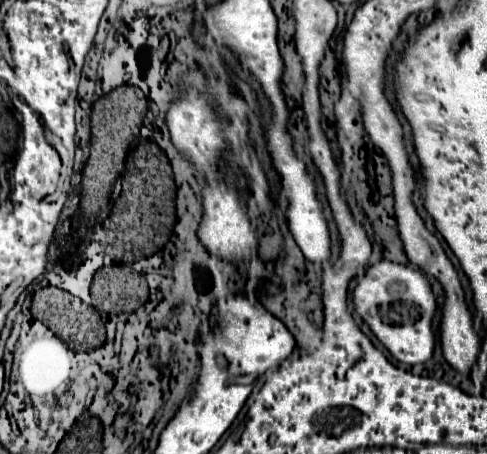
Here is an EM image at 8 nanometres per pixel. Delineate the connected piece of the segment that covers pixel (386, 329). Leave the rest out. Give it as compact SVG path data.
M382 260L372 264L354 290L354 304L390 354L404 364L424 364L434 354L432 320L438 308L436 292L428 278L406 264Z

